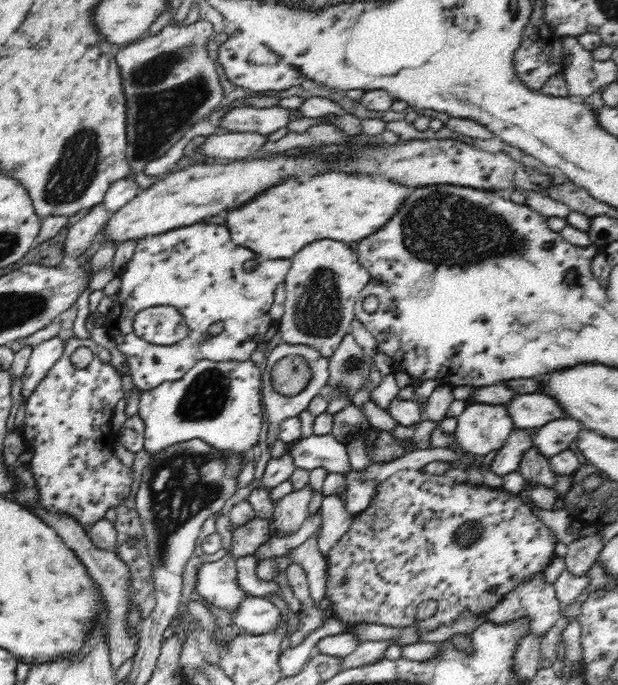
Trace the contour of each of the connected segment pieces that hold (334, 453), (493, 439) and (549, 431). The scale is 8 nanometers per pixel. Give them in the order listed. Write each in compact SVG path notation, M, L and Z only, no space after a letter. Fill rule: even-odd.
M330 434L302 437L285 443L285 452L290 455L296 469L316 470L323 468L329 474L344 473L352 469L344 444L336 442Z
M470 404L456 417L456 428L453 434L455 446L470 456L486 456L498 450L506 440L508 433L514 429L511 418L503 404Z
M562 417L547 422L533 436L533 449L544 458L552 458L564 450L569 450L570 443L582 430L583 424L573 418Z

